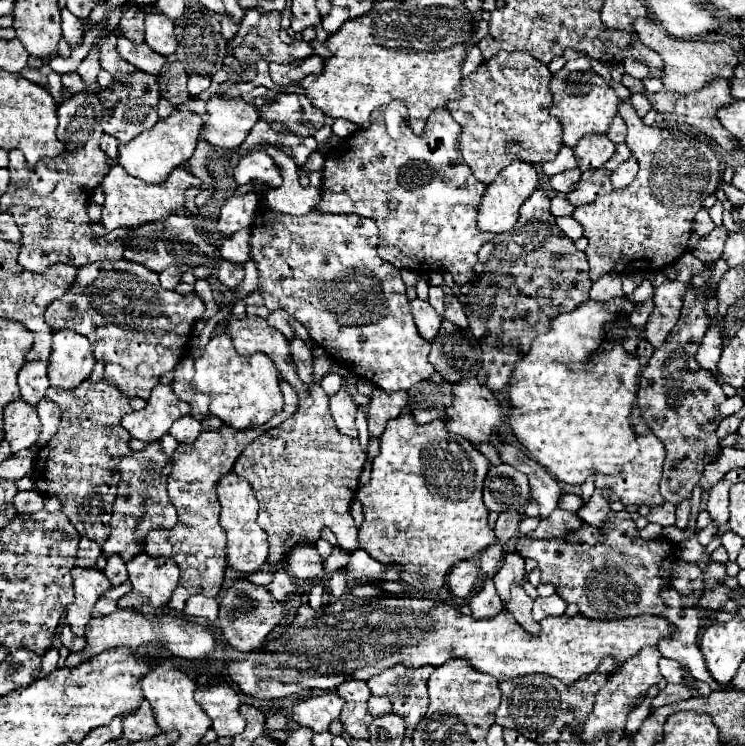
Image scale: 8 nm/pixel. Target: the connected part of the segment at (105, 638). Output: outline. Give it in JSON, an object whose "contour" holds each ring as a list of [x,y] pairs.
{"contour":[[[117,610],[109,616],[103,618],[93,618],[91,624],[87,624],[87,636],[85,636],[85,648],[77,654],[69,654],[67,658],[67,666],[75,668],[81,662],[87,662],[89,658],[93,658],[95,654],[101,654],[105,650],[117,648],[117,646],[127,646],[131,650],[143,646],[143,644],[161,644],[167,652],[171,652],[173,656],[179,658],[187,658],[187,660],[205,660],[207,656],[213,654],[215,650],[215,638],[211,634],[209,628],[193,624],[189,620],[177,618],[177,616],[155,616],[155,618],[147,618],[139,612],[131,612],[131,610]]]}

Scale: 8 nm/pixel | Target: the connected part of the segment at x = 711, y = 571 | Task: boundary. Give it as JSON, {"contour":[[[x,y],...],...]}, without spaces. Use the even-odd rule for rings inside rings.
{"contour":[[[711,561],[705,572],[703,572],[703,582],[711,582],[711,580],[723,580],[727,574],[725,574],[725,564]]]}

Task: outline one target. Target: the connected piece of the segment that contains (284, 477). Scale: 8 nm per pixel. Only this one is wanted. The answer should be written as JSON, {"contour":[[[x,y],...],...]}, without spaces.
{"contour":[[[231,318],[227,332],[235,342],[239,354],[267,354],[277,370],[279,378],[293,384],[299,396],[297,412],[281,426],[263,432],[251,442],[237,458],[233,472],[245,478],[259,500],[257,522],[269,538],[267,564],[279,564],[287,558],[297,544],[315,544],[323,528],[331,528],[345,550],[357,548],[357,528],[349,514],[351,502],[359,488],[359,474],[363,470],[363,448],[357,438],[347,438],[335,430],[329,414],[329,396],[319,384],[303,384],[291,364],[287,338],[271,328],[263,318]]]}

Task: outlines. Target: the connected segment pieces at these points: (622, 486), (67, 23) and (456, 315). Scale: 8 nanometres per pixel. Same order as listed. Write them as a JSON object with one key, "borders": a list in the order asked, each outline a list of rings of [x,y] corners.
{"borders":[[[[639,434],[637,444],[641,452],[633,460],[633,468],[615,478],[609,500],[635,506],[659,506],[665,502],[659,494],[659,480],[665,460],[663,442],[655,434]]],[[[67,8],[61,10],[61,18],[63,18],[63,36],[67,38],[69,46],[77,46],[77,42],[83,36],[83,21],[77,16],[73,16]]],[[[445,296],[445,318],[457,324],[459,328],[467,328],[467,316],[457,296]]]]}

